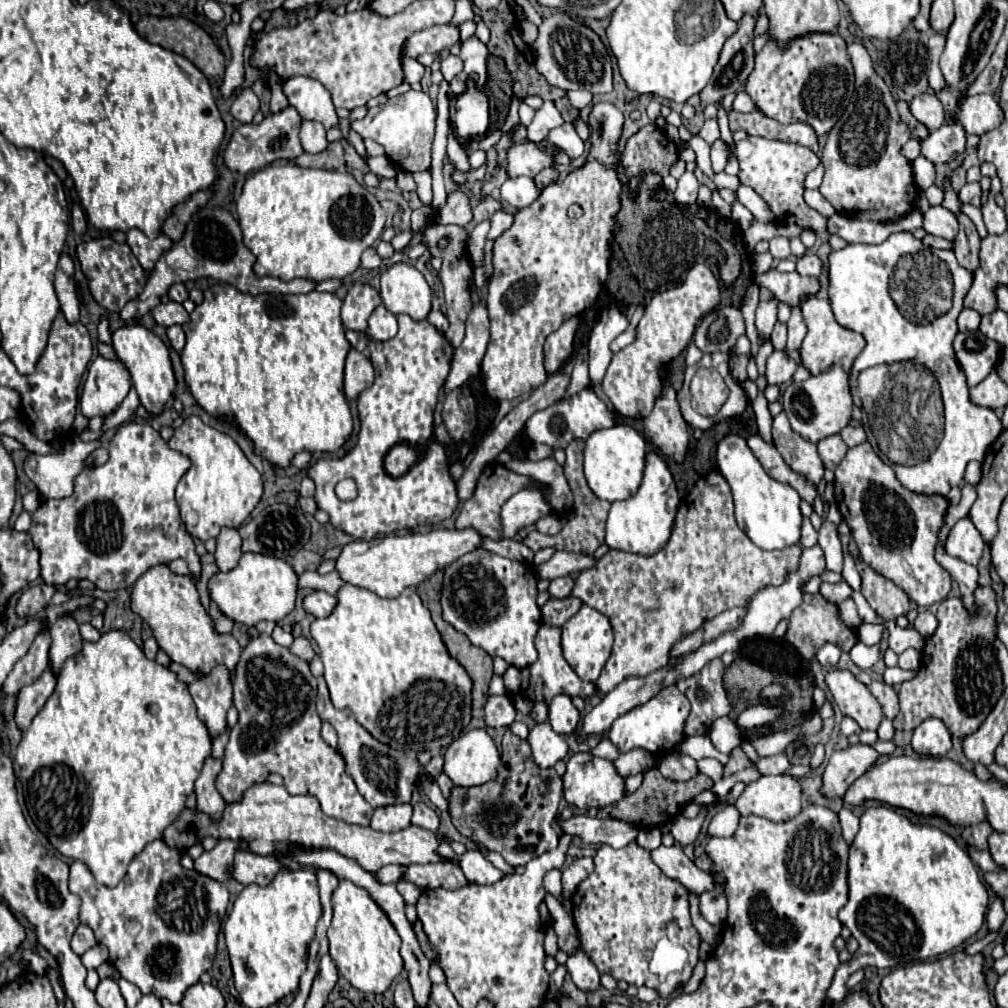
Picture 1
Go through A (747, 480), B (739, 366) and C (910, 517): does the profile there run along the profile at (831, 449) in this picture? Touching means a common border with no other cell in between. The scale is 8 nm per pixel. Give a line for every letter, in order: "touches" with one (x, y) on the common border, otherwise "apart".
A: apart
B: apart
C: touches (841, 460)

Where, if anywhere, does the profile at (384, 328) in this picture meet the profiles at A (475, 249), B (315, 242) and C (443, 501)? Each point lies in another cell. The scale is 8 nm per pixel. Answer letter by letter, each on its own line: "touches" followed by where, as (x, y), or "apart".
A: apart
B: apart
C: touches (390, 337)

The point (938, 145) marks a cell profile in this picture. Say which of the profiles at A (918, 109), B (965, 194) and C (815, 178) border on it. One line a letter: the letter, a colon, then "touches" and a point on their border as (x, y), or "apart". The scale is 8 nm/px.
A: touches (938, 127)
B: apart
C: apart

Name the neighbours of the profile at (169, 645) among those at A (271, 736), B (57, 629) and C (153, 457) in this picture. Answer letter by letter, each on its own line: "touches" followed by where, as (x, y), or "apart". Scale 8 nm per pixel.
A: touches (238, 663)
B: apart
C: touches (145, 571)

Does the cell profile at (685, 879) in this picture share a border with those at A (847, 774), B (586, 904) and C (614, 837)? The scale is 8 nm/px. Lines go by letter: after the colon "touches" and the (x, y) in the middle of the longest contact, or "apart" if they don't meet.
A: apart
B: touches (667, 875)
C: apart

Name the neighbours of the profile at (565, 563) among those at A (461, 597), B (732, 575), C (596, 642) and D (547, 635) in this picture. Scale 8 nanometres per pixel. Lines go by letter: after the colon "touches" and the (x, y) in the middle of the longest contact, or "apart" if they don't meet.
A: touches (534, 572)
B: touches (585, 568)
C: apart
D: apart

